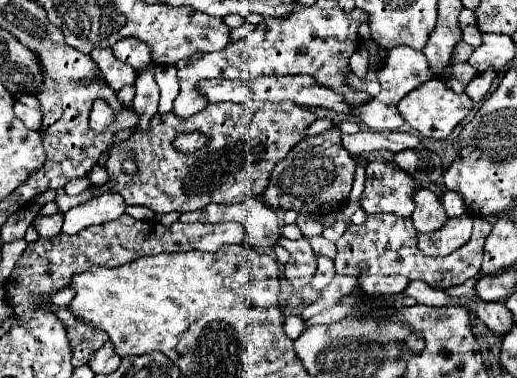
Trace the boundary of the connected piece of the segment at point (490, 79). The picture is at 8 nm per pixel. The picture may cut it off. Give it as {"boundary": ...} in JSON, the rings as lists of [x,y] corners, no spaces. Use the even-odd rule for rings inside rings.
{"boundary":[[[487,70],[487,72],[479,74],[473,82],[469,82],[469,86],[465,88],[465,94],[473,100],[473,104],[479,104],[487,96],[487,92],[489,92],[491,84],[495,82],[495,78],[497,78],[497,74],[493,70]]]}

